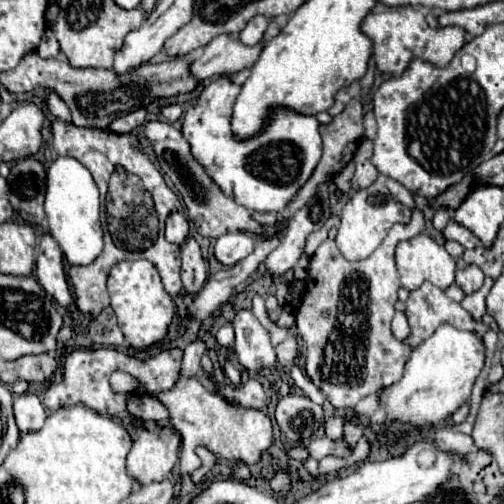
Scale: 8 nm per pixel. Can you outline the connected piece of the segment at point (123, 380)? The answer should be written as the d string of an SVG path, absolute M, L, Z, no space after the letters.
M116 371L116 373L112 375L110 385L112 385L112 389L118 391L118 393L130 393L130 391L136 389L136 381L134 381L132 377L128 377L126 373L120 373L120 371Z

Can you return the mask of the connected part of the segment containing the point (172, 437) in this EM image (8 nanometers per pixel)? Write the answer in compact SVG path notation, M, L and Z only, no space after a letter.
M160 427L158 431L140 431L138 439L134 441L126 469L128 475L140 483L150 485L154 481L164 481L172 467L178 461L180 451L180 435L174 429Z

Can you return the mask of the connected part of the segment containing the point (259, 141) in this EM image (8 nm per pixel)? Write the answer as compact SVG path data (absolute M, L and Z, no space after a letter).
M226 75L210 79L202 87L198 103L182 115L182 135L190 143L192 157L206 169L208 177L222 189L224 195L250 211L280 213L320 161L322 141L318 121L314 115L304 115L278 105L268 111L266 127L258 135L236 139L230 121L240 89L242 87Z

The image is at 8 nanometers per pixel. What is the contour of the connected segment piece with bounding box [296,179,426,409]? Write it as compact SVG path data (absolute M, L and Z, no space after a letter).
M386 179L386 187L396 201L410 207L412 219L408 223L396 223L380 247L362 261L346 261L334 241L326 239L310 257L308 285L296 313L296 327L306 343L306 373L336 409L350 409L362 397L376 393L384 385L396 383L412 353L412 349L394 339L390 331L400 289L394 249L400 241L424 233L426 221L422 209L404 185Z

